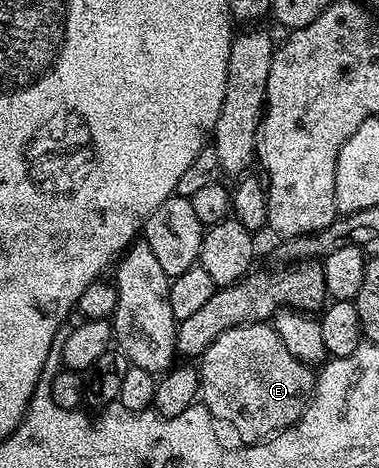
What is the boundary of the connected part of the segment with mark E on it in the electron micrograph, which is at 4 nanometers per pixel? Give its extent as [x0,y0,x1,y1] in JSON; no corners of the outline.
[198,322,316,440]

